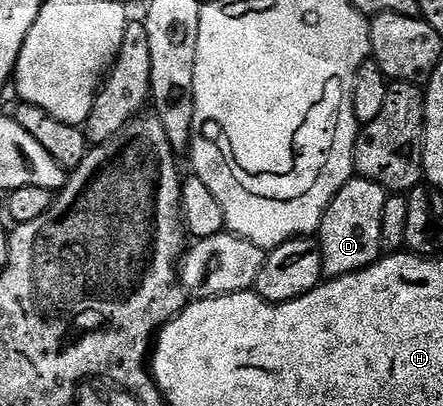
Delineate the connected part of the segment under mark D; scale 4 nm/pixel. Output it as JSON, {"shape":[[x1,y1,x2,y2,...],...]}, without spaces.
{"shape":[[354,178,347,181,343,190,327,206,321,219,319,243,325,276,336,278,358,272,377,263,382,255,383,206,386,191,370,180]]}

